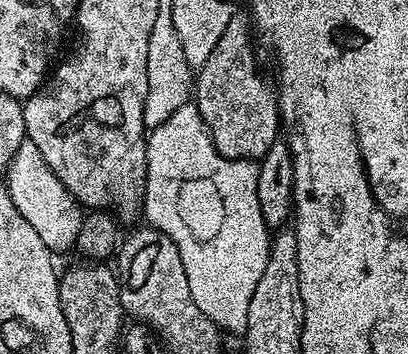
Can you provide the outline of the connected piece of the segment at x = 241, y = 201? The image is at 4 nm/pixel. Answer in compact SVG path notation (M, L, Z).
M193 103L177 108L169 119L152 128L146 139L147 182L143 188L141 210L142 216L147 216L146 224L169 235L169 239L177 243L185 275L189 275L193 303L197 303L197 307L201 307L201 311L205 311L205 315L220 330L246 334L249 299L253 299L253 291L257 291L257 283L265 272L272 238L261 215L261 203L257 203L258 164L221 155Z

